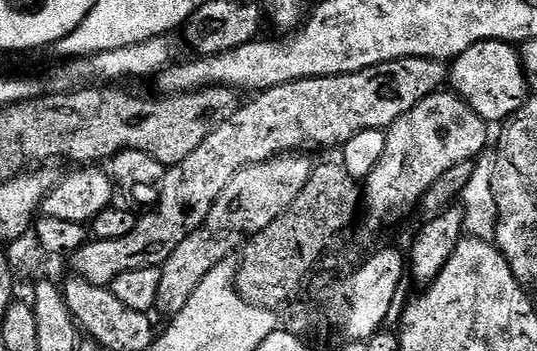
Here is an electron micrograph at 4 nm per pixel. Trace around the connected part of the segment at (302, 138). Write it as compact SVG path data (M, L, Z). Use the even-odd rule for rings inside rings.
M406 57L396 61L386 61L380 65L374 65L368 69L362 69L356 73L346 73L336 77L306 77L300 81L290 81L284 85L278 85L272 89L264 89L254 94L255 101L240 104L239 109L225 123L218 125L193 151L193 155L185 155L181 163L170 166L163 177L163 183L159 190L159 201L128 233L120 237L111 237L108 241L88 240L80 249L70 254L69 261L73 268L74 276L82 281L88 281L94 285L110 287L117 275L125 275L125 271L137 271L141 267L158 267L177 251L177 243L185 239L188 233L197 231L201 223L209 215L213 203L217 203L217 195L225 191L229 179L237 175L246 165L263 163L274 157L280 157L283 153L298 153L311 151L307 149L327 149L330 145L342 146L343 142L353 139L361 131L373 131L390 129L405 111L413 111L421 99L440 92L448 84L449 69L444 62L434 61L428 57Z

